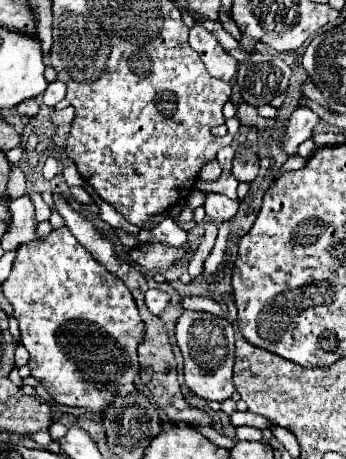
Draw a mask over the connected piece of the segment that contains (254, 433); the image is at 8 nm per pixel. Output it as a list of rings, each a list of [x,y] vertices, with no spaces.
[[[239,427],[239,429],[237,429],[238,440],[261,441],[262,438],[262,431],[257,431],[257,429],[253,429],[253,427]]]

